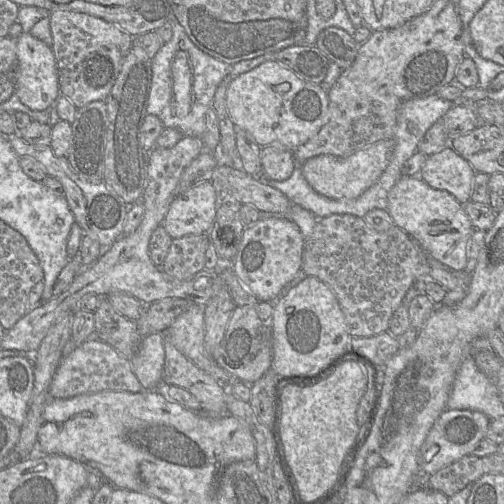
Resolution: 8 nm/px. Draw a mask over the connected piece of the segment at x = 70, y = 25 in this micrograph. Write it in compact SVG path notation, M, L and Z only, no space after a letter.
M53 11L49 21L60 93L77 109L93 101L105 100L124 57L132 48L133 37L113 23L77 11Z

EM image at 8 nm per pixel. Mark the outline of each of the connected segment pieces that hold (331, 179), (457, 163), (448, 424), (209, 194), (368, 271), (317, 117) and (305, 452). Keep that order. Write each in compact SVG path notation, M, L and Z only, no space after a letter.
M392 138L369 145L347 157L321 154L302 163L302 173L310 186L319 194L332 199L353 199L367 190L386 169L392 151Z
M450 144L427 157L419 177L429 186L446 190L460 203L471 200L476 171Z
M446 409L436 419L418 453L420 473L432 475L440 469L472 453L477 444L486 437L490 419L475 410Z
M204 180L176 195L161 225L173 239L187 234L207 234L215 216L215 189L211 180Z
M352 214L318 218L313 232L305 239L302 259L305 274L317 277L333 291L352 337L370 337L387 331L392 314L402 304L409 287L418 278L428 278L431 268L422 247L400 227L394 225L378 232L371 229L363 217Z
M270 60L232 78L226 105L233 124L250 133L260 147L272 145L293 151L319 132L328 96L321 85L306 82L285 64Z
M351 360L338 362L317 383L282 388L277 419L278 436L298 494L304 503L319 500L334 485L344 453L358 433L356 411L366 390L367 378L363 369Z

